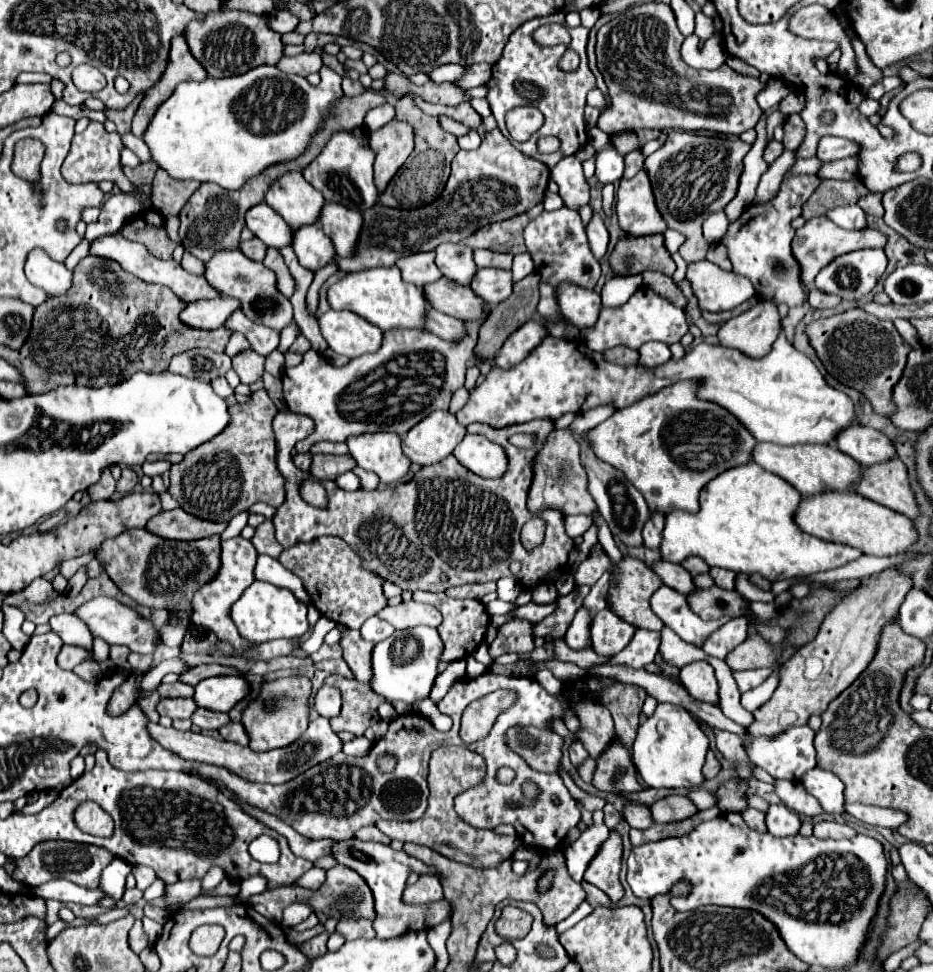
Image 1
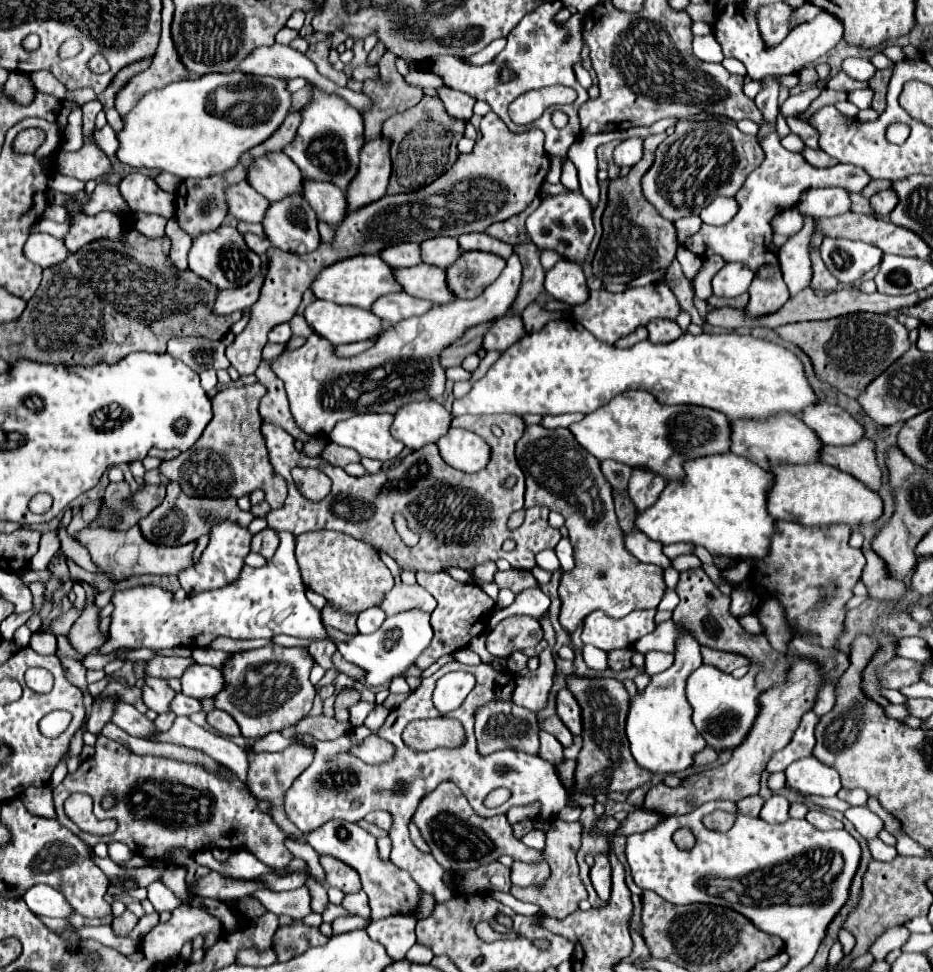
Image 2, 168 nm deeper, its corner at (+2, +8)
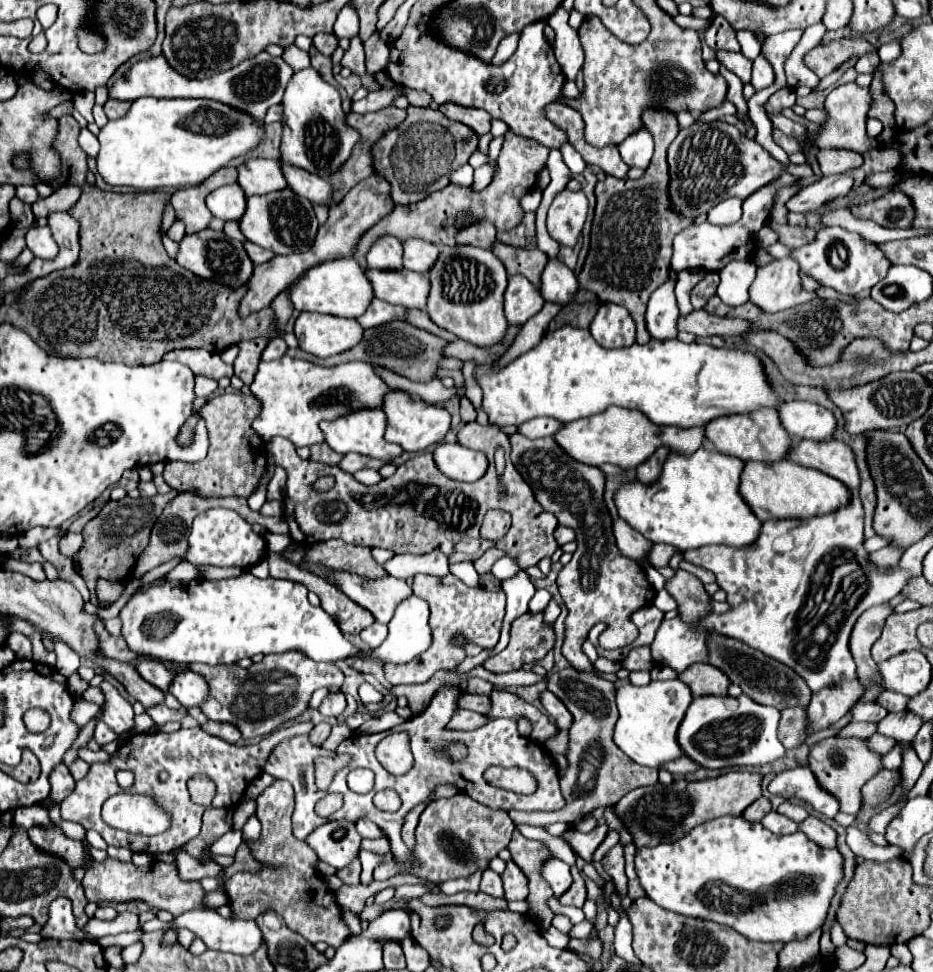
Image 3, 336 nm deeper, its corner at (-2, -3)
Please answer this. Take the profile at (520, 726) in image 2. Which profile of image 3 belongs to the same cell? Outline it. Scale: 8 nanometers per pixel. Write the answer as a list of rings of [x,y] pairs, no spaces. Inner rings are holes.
[[[457,710],[451,718],[451,728],[477,730],[477,728],[485,726],[487,722],[491,722],[491,718],[487,714],[479,714],[479,712],[473,712],[473,710]]]

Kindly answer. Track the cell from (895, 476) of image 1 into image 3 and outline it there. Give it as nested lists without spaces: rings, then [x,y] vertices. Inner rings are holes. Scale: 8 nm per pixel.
[[[799,440],[791,452],[791,460],[801,466],[815,468],[823,474],[829,474],[841,480],[851,490],[857,490],[861,486],[855,454],[851,446],[847,446],[841,440],[831,440],[831,442]]]

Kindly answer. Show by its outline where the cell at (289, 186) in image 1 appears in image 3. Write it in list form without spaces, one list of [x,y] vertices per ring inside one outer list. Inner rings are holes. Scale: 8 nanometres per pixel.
[[[251,158],[241,164],[237,182],[247,196],[267,196],[289,186],[283,174],[281,160],[269,158]]]

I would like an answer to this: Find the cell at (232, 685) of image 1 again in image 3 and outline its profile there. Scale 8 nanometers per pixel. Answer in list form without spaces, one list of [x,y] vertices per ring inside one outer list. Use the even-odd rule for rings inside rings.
[[[195,672],[177,674],[169,690],[185,708],[201,706],[209,696],[209,684]]]

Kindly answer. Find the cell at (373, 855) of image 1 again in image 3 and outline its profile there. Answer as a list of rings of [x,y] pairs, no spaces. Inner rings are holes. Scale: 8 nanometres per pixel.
[[[347,820],[327,822],[307,836],[307,844],[315,850],[321,862],[331,864],[333,868],[349,866],[361,852],[361,836],[355,824]]]

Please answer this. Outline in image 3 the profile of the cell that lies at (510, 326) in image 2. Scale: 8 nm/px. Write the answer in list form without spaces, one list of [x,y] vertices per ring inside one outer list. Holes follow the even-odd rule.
[[[443,246],[429,278],[431,298],[427,302],[427,310],[437,326],[481,348],[503,342],[509,328],[505,316],[501,314],[503,292],[507,288],[507,270],[493,252],[473,246]]]

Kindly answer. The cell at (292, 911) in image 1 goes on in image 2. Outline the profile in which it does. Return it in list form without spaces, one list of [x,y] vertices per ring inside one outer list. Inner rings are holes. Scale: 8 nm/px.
[[[307,885],[293,891],[281,891],[281,893],[259,889],[251,893],[251,897],[257,899],[267,911],[275,915],[289,915],[293,919],[303,919],[305,915],[311,913],[311,897]]]

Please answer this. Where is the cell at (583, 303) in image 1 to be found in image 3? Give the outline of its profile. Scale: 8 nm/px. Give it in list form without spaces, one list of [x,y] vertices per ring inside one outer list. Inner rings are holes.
[[[559,260],[547,264],[541,278],[541,296],[545,298],[545,302],[555,302],[565,306],[575,300],[577,290],[579,290],[579,280],[573,274],[573,270],[569,270]]]

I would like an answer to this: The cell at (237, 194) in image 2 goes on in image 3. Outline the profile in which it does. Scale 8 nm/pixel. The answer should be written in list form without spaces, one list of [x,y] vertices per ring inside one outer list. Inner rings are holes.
[[[221,186],[207,196],[207,206],[213,216],[221,220],[235,220],[239,222],[247,210],[247,196],[243,190],[235,186]]]

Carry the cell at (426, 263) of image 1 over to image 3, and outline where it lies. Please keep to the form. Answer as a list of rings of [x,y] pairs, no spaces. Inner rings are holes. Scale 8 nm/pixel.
[[[381,238],[367,252],[367,266],[375,270],[403,270],[403,246],[397,238]]]

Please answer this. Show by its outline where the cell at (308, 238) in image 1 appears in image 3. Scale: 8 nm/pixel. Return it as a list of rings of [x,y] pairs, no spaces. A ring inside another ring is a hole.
[[[289,188],[269,194],[269,198],[247,198],[247,214],[241,218],[239,226],[247,240],[275,254],[309,250],[317,236],[317,218],[311,202],[307,202],[307,198],[299,198]]]

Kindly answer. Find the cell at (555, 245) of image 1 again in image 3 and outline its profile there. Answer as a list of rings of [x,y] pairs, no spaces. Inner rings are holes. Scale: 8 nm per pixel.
[[[563,190],[555,196],[547,212],[547,232],[561,246],[573,248],[583,232],[589,202],[583,192]]]

